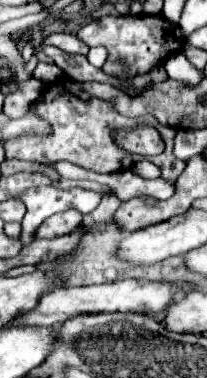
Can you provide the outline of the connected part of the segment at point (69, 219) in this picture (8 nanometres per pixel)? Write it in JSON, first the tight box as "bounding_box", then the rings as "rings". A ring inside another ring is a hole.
{"bounding_box":[35,210,81,240],"rings":[[[67,210],[67,212],[59,212],[51,218],[47,218],[37,230],[35,230],[35,240],[37,238],[57,238],[57,236],[65,236],[71,234],[79,222],[81,222],[81,214],[75,210]]]}

